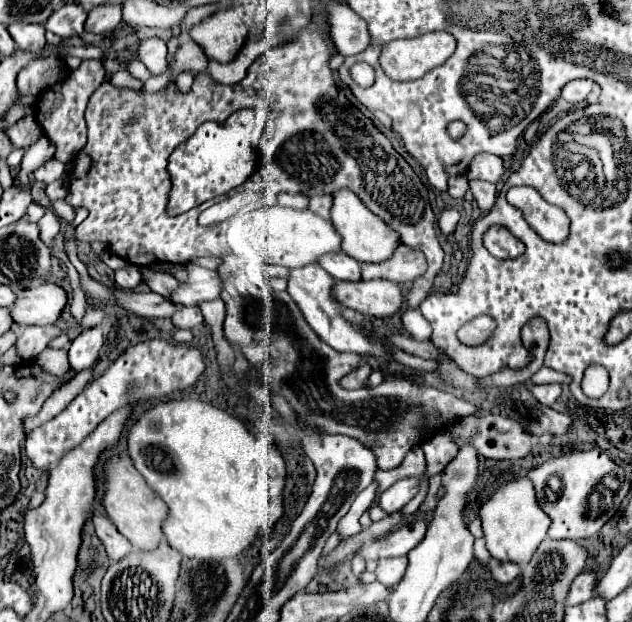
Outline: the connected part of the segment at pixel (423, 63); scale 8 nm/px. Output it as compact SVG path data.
M432 31L432 33L426 33L416 39L396 39L396 41L384 43L382 53L380 53L380 65L390 79L414 81L414 79L420 79L430 69L442 65L454 51L456 51L454 35L450 35L446 31Z

